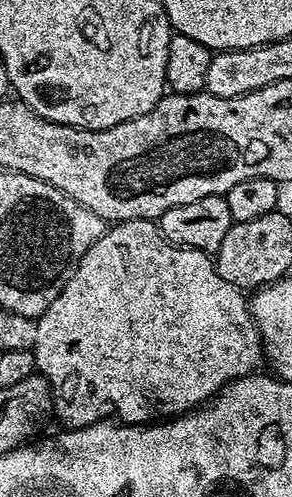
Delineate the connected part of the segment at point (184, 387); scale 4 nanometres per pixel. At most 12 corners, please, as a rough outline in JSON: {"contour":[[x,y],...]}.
{"contour":[[112,224],[37,318],[68,429],[146,425],[256,372],[244,290]]}

